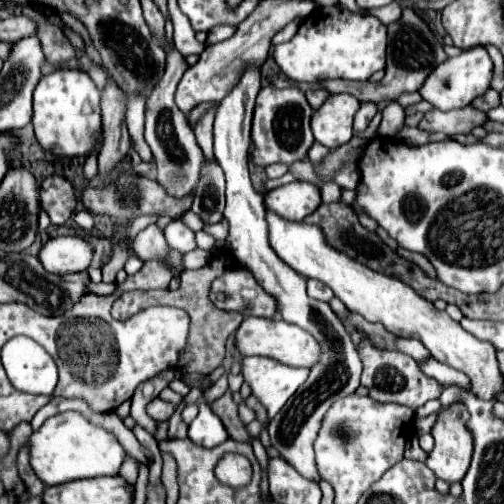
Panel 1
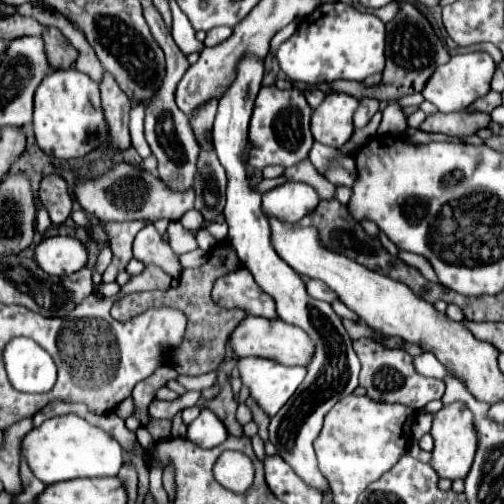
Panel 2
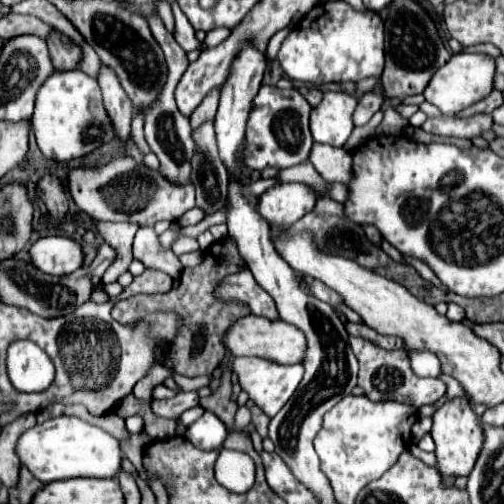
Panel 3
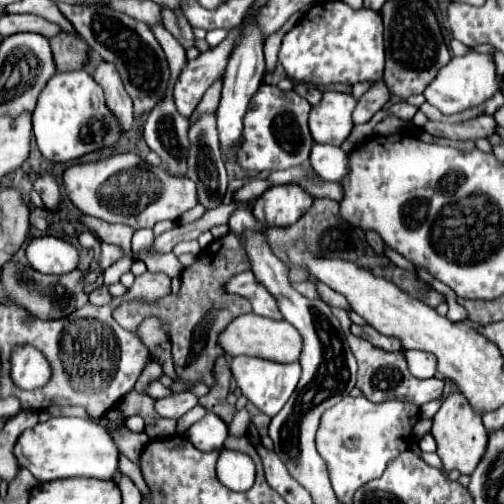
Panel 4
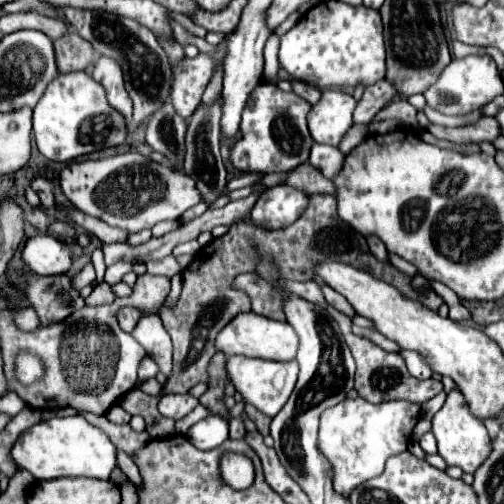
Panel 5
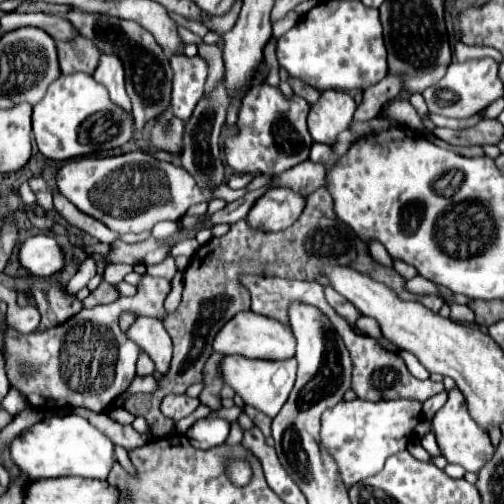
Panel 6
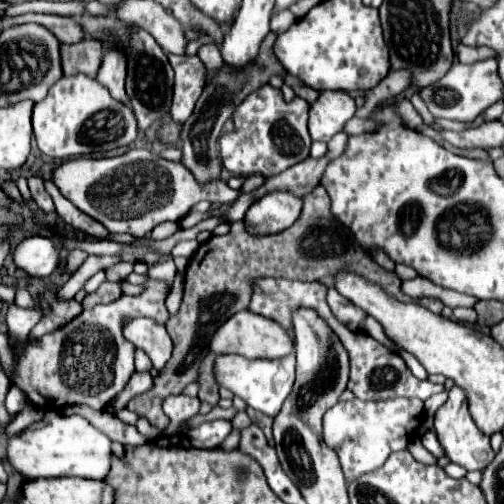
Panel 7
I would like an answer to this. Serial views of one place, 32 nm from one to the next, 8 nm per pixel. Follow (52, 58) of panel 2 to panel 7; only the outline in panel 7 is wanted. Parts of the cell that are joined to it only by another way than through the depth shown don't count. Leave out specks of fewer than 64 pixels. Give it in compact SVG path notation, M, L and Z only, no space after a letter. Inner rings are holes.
M82 38L76 44L60 44L60 58L62 58L62 70L64 76L72 74L88 74L96 76L96 68L100 68L104 48L96 44L92 38Z

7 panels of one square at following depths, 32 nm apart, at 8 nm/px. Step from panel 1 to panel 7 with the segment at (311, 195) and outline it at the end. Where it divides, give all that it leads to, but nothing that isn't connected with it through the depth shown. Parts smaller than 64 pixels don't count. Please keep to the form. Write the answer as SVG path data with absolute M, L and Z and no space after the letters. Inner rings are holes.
M274 190L264 194L248 208L244 222L248 232L256 234L280 232L288 228L292 222L296 222L296 216L300 216L300 212L302 212L302 198L286 190L282 192Z

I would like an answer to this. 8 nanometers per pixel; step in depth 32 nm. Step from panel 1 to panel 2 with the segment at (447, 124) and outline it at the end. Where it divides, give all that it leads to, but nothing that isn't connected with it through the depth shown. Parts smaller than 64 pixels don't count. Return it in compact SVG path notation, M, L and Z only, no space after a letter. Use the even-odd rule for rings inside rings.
M460 110L460 112L436 112L436 114L428 114L426 120L420 124L420 128L424 132L442 132L448 136L470 136L474 134L478 128L486 128L490 122L490 116L484 112L468 112L468 110Z

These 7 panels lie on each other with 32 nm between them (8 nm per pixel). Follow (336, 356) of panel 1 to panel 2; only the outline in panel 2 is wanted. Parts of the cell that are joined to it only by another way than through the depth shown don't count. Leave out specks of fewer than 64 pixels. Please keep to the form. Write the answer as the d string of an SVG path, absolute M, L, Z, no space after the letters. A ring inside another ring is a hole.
M248 56L240 62L238 76L230 84L228 92L218 102L218 112L214 120L214 150L220 160L220 164L226 170L228 186L226 186L226 208L224 218L228 222L228 244L236 250L240 262L252 272L256 284L268 292L276 300L278 316L294 326L300 326L304 332L312 336L316 342L316 356L312 358L312 364L308 364L308 376L300 384L300 388L294 392L294 396L282 406L282 410L270 420L270 442L276 446L278 456L282 456L294 472L312 484L318 490L324 490L328 482L324 482L324 476L320 476L316 454L312 448L312 442L316 440L322 420L326 412L336 404L336 400L342 400L344 396L352 394L358 386L358 374L360 374L360 360L354 352L352 340L342 326L342 320L336 316L332 306L322 300L314 300L306 292L304 278L294 272L272 248L270 244L270 228L268 218L262 210L262 194L254 192L248 180L246 172L246 148L248 148L248 126L250 116L254 108L256 94L260 90L262 82L262 60L256 60L256 56Z

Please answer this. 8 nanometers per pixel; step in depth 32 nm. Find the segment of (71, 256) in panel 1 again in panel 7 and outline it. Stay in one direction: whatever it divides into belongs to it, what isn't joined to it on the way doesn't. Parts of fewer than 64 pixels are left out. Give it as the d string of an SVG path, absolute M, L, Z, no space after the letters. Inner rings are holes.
M32 236L16 246L14 262L34 278L48 278L60 266L60 256L52 238Z

